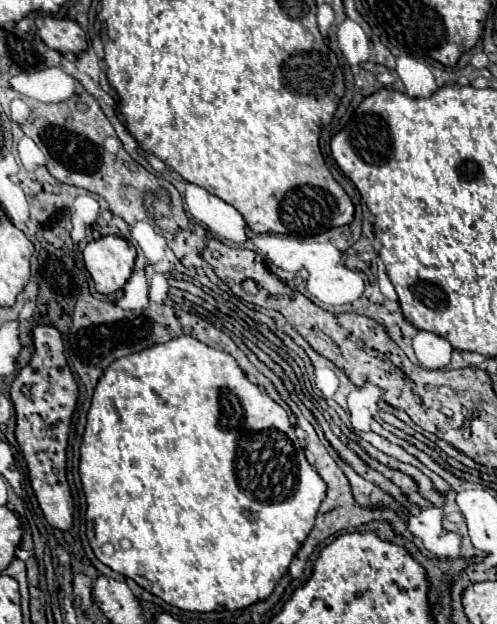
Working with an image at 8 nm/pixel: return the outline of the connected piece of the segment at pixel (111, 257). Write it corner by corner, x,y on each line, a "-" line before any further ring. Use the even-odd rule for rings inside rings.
104,236
84,248
86,270
100,294
112,294
124,288
136,262
136,248
120,236

